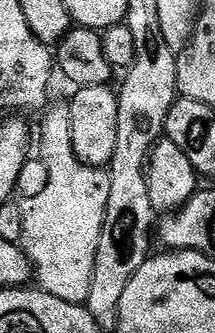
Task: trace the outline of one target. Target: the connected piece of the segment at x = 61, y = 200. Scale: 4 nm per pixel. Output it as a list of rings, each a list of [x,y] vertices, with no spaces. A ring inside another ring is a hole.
[[[69,103],[52,108],[42,120],[42,133],[36,136],[37,155],[48,168],[48,186],[37,196],[21,201],[24,234],[20,247],[30,260],[33,279],[41,291],[64,302],[85,305],[92,290],[96,250],[104,230],[108,194],[112,191],[110,174],[106,168],[88,166],[76,158],[76,150],[72,150]]]

